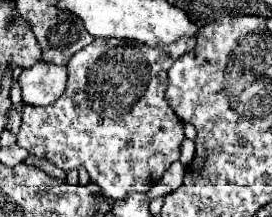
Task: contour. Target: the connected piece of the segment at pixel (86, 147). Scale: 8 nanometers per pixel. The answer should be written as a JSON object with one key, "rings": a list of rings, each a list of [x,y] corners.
{"rings":[[[96,39],[68,61],[68,85],[58,101],[46,107],[22,105],[22,127],[18,131],[18,145],[30,155],[46,157],[64,171],[84,165],[90,179],[110,199],[124,199],[128,193],[146,193],[156,185],[162,173],[180,159],[180,145],[186,139],[182,119],[168,107],[164,89],[170,65],[196,45],[194,39],[182,39],[164,47],[148,47],[138,41]]]}

